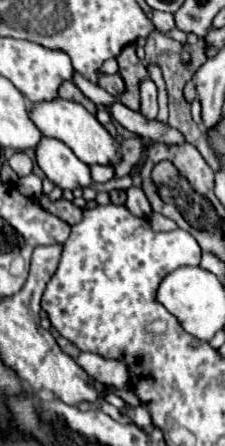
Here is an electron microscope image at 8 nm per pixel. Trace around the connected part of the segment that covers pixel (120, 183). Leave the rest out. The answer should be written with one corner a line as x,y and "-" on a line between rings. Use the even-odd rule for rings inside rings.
126,175
122,178
114,178
104,184
94,182
93,189
96,192
106,191
110,192
111,190
126,190
132,186
133,181
130,175

